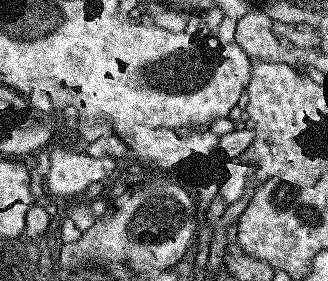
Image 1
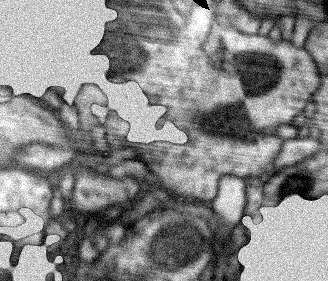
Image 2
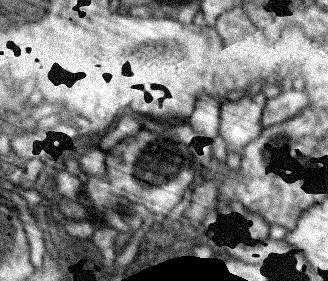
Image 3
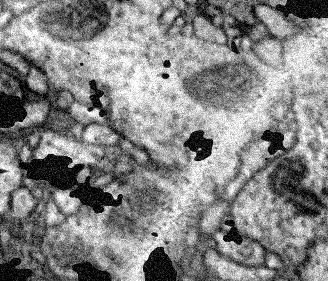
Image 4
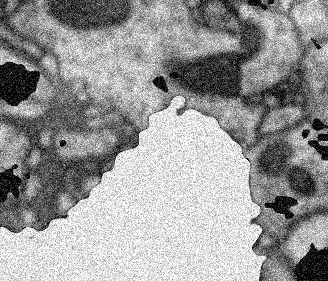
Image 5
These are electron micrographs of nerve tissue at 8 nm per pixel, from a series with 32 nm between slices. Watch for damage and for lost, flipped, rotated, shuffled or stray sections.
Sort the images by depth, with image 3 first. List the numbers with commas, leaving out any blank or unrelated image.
3, 5, 2, 1, 4

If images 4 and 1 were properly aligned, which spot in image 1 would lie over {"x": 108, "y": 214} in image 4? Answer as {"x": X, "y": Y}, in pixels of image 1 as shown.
{"x": 124, "y": 225}

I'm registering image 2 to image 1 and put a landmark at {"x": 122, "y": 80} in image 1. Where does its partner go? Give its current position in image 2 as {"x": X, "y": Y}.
{"x": 196, "y": 123}

